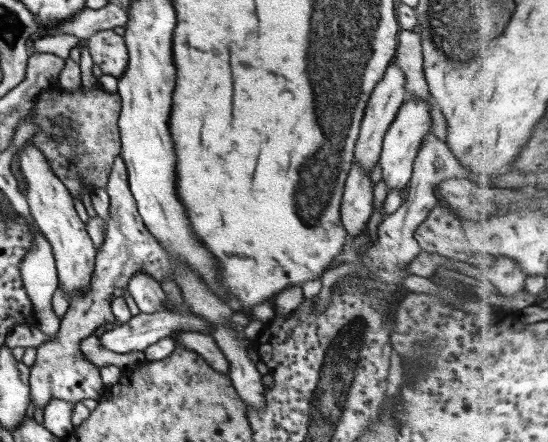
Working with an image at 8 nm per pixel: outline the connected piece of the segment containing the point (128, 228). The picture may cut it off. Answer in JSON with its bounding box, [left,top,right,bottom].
[28,157,172,409]

